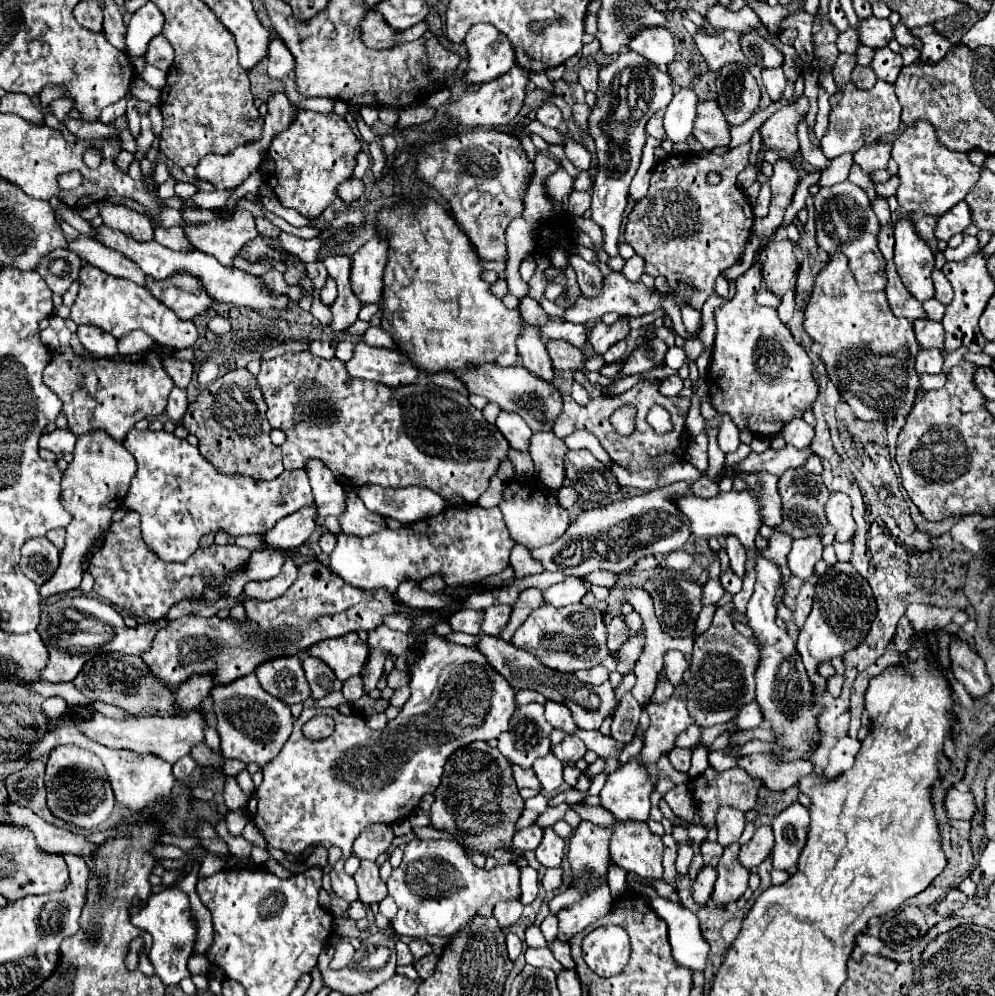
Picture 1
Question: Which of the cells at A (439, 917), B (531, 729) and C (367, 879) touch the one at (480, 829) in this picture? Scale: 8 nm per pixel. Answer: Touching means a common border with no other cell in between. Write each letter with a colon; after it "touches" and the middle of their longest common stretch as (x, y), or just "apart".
A: touches (459, 842)
B: touches (503, 755)
C: apart

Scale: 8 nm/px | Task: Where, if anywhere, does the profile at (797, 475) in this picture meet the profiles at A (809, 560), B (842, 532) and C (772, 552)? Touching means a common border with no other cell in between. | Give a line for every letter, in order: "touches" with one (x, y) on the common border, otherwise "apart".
A: touches (807, 537)
B: touches (825, 511)
C: touches (786, 533)

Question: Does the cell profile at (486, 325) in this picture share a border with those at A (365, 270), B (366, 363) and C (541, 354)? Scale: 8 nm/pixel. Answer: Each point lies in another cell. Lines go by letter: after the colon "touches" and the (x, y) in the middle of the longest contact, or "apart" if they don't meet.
A: touches (385, 263)
B: touches (409, 358)
C: touches (515, 341)

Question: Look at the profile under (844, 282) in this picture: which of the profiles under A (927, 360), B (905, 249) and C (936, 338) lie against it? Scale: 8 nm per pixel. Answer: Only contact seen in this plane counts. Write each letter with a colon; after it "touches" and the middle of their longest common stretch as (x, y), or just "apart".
A: touches (914, 362)
B: apart
C: touches (915, 335)

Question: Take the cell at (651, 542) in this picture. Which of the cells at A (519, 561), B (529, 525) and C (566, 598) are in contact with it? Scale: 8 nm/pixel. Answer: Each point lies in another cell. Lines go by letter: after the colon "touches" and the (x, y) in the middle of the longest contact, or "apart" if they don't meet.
A: touches (538, 560)
B: touches (554, 540)
C: touches (575, 576)

